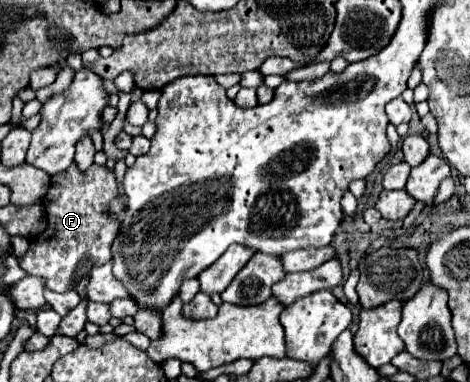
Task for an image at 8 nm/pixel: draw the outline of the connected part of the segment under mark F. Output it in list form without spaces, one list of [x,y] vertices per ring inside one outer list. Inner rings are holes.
[[[73,163],[67,171],[51,177],[51,187],[43,197],[47,211],[47,229],[29,243],[29,251],[19,259],[21,269],[27,275],[37,275],[45,281],[47,289],[65,293],[73,285],[73,273],[77,263],[91,257],[95,265],[111,261],[111,243],[119,233],[119,221],[109,217],[107,205],[117,197],[115,173],[107,167],[93,163],[85,173]]]

